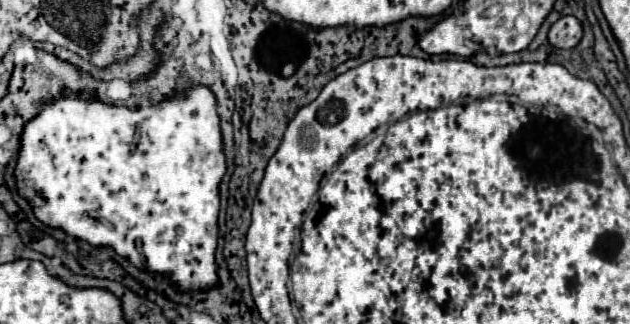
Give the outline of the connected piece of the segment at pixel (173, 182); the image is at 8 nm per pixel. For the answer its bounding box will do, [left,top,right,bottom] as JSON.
[16,85,226,291]

